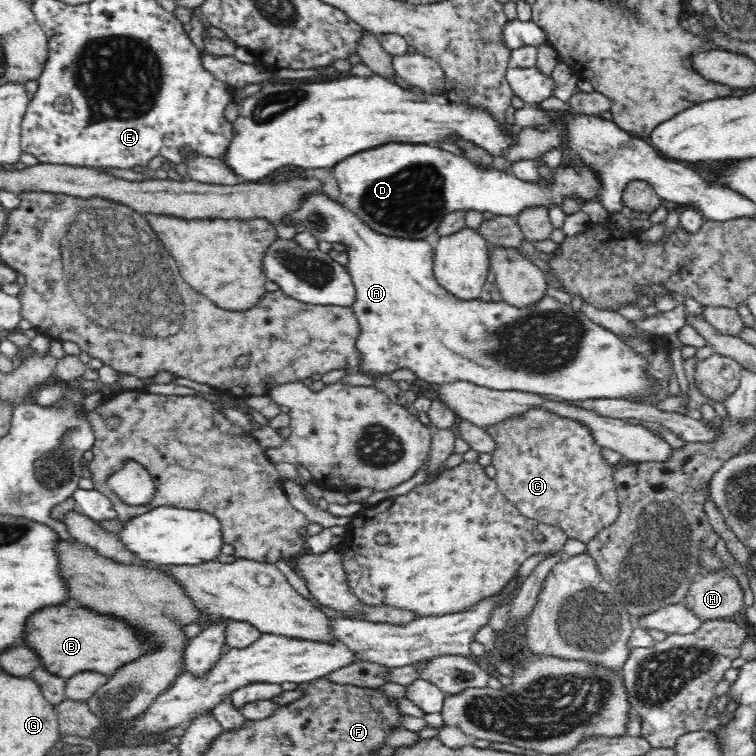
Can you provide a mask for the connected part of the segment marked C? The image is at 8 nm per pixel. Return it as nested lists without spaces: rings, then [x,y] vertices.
[[[532,409],[519,417],[488,427],[487,431],[497,444],[492,453],[492,464],[496,468],[494,479],[501,493],[518,508],[520,514],[560,528],[568,539],[586,544],[597,538],[602,529],[616,522],[619,516],[619,500],[613,481],[616,467],[602,458],[601,448],[592,439],[588,427],[544,409]]]

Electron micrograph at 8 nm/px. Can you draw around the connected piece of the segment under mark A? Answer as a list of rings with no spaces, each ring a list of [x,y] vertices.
[[[314,190],[314,192],[306,192],[301,196],[300,206],[296,212],[291,213],[293,223],[297,232],[307,230],[318,241],[325,240],[331,244],[343,244],[346,248],[346,256],[348,257],[345,265],[346,271],[351,276],[354,288],[356,289],[356,300],[351,310],[355,313],[359,322],[361,333],[357,338],[357,349],[361,354],[361,365],[358,366],[366,372],[379,372],[388,375],[391,372],[396,372],[400,368],[411,370],[416,378],[423,380],[429,384],[443,385],[458,381],[474,383],[474,385],[486,387],[490,390],[518,390],[525,393],[534,393],[544,395],[566,402],[583,401],[586,399],[597,398],[636,398],[648,392],[650,383],[646,379],[646,359],[632,351],[632,347],[628,343],[624,343],[617,334],[608,331],[606,328],[594,323],[585,313],[575,311],[571,303],[564,304],[559,302],[554,297],[544,294],[542,298],[534,305],[529,305],[523,308],[517,308],[506,303],[504,300],[500,302],[484,302],[481,299],[472,299],[470,301],[462,300],[442,288],[436,280],[433,273],[433,248],[425,239],[412,240],[410,238],[396,238],[394,236],[386,236],[376,232],[369,224],[366,224],[357,214],[354,214],[346,205],[326,196],[323,191]]]

